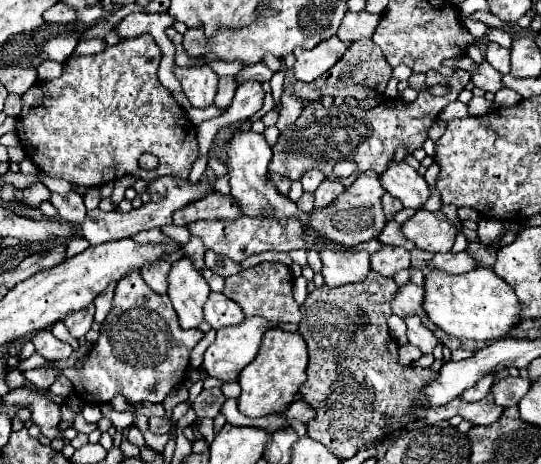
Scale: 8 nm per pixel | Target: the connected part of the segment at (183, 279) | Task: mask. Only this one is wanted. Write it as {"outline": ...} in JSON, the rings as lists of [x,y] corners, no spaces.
{"outline":[[[182,257],[172,263],[168,273],[168,297],[180,319],[182,329],[198,327],[204,319],[202,307],[210,293],[208,283],[190,259]]]}

